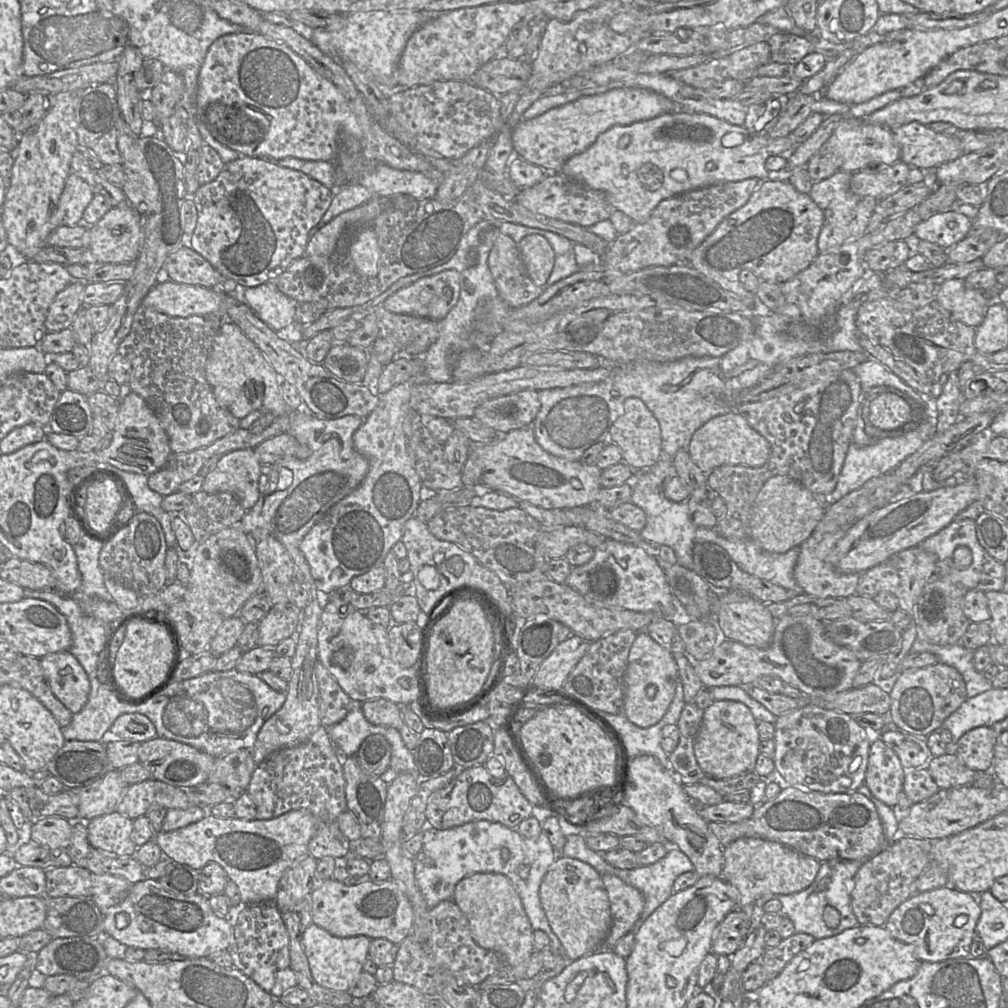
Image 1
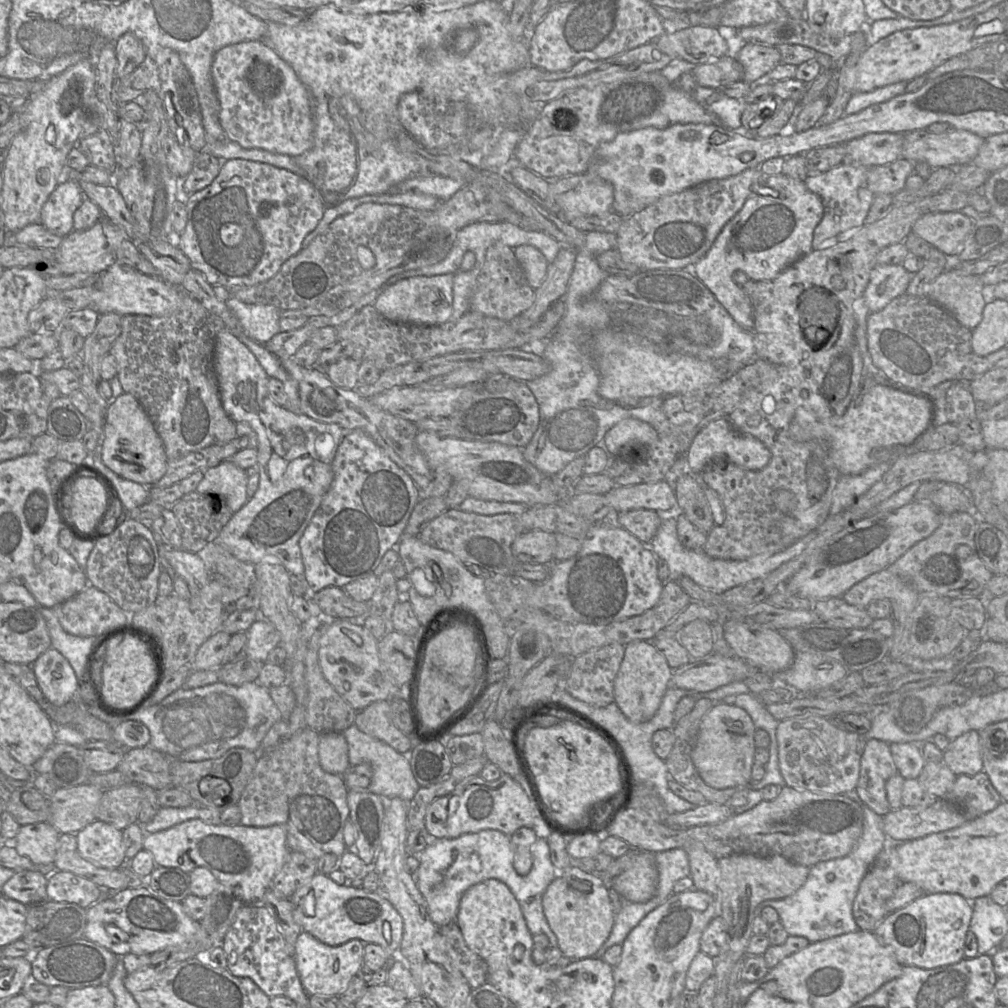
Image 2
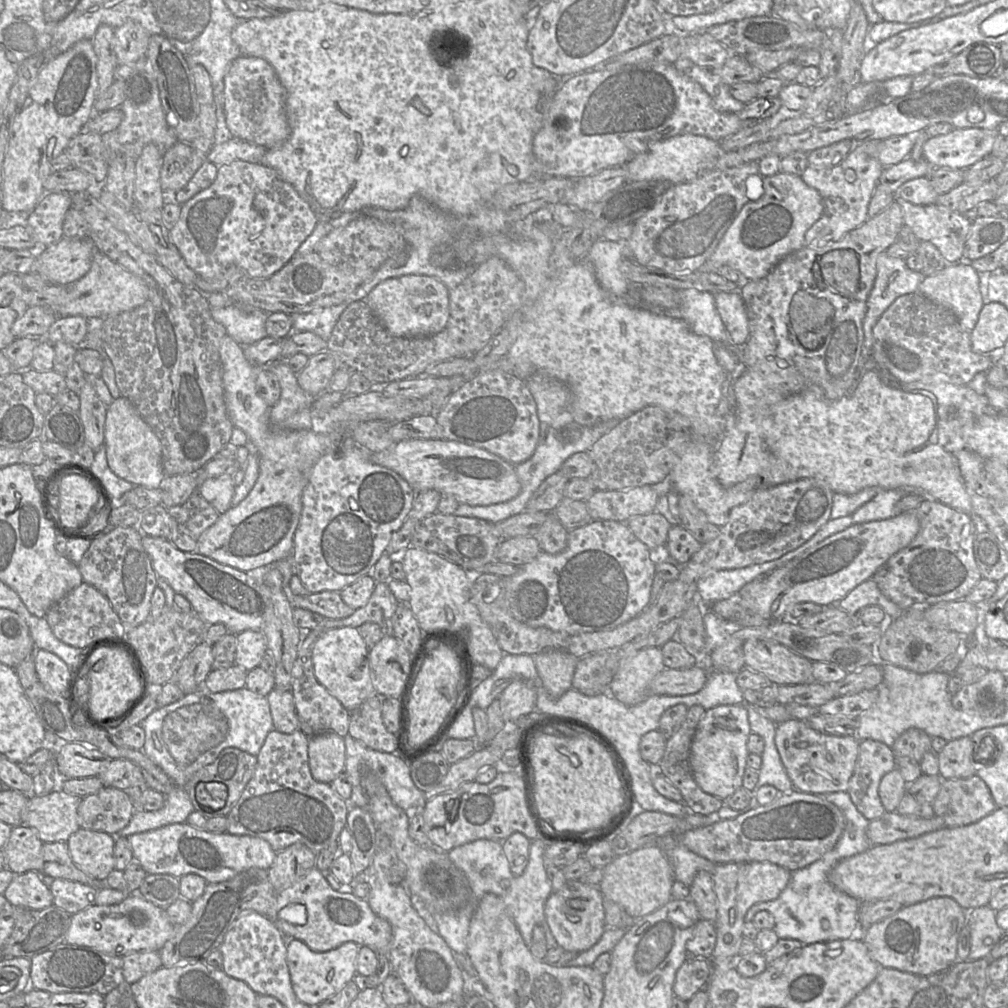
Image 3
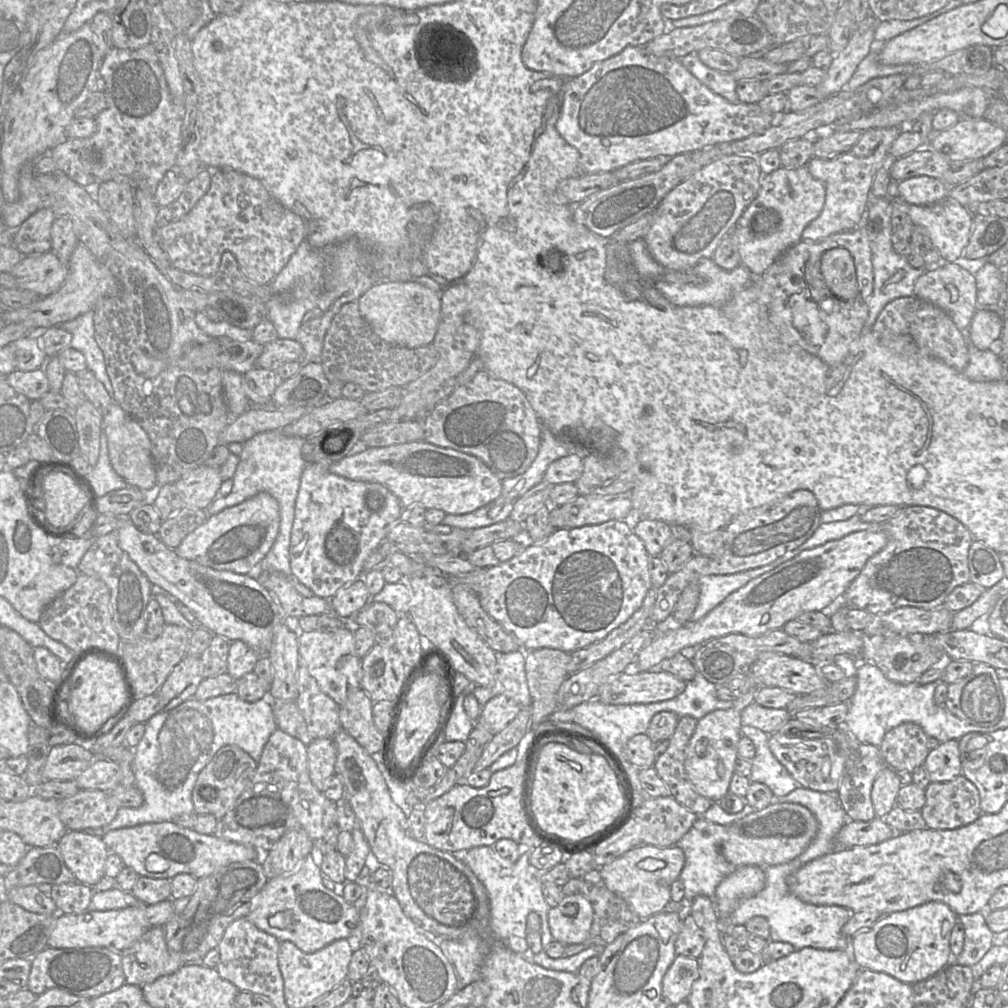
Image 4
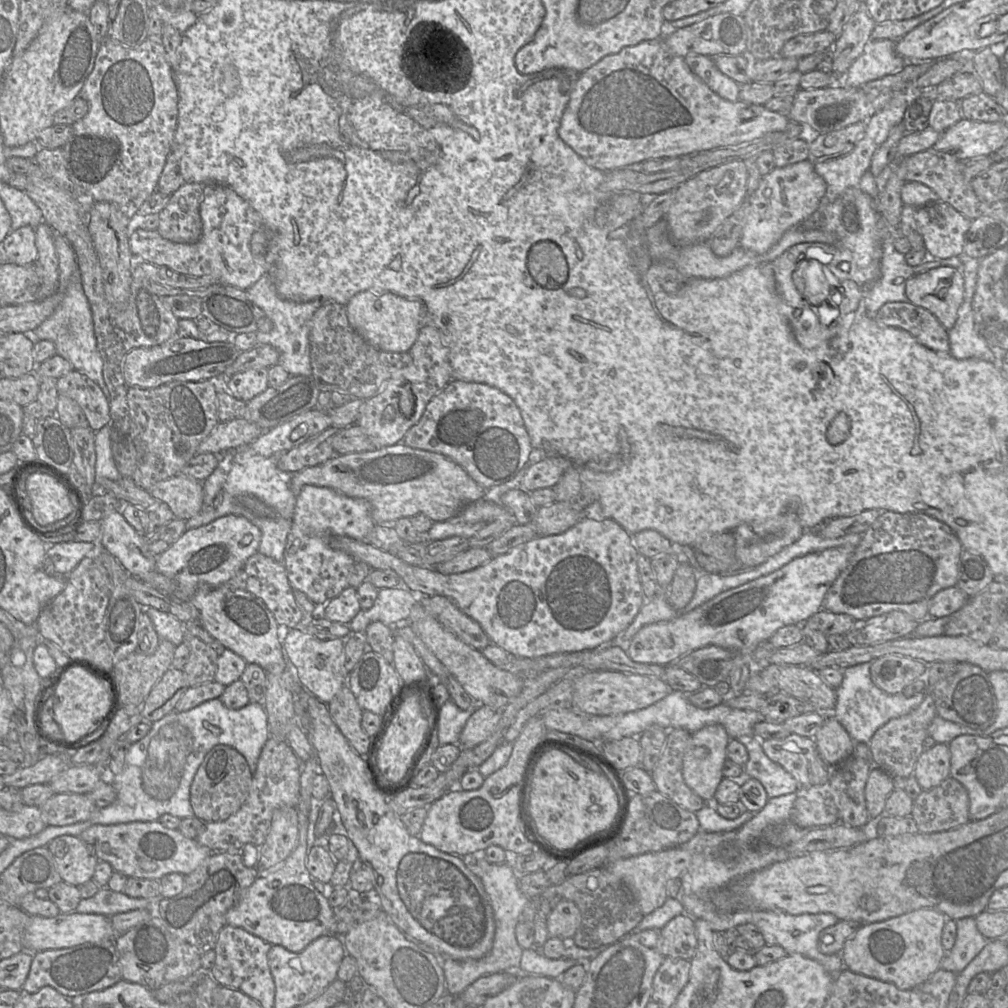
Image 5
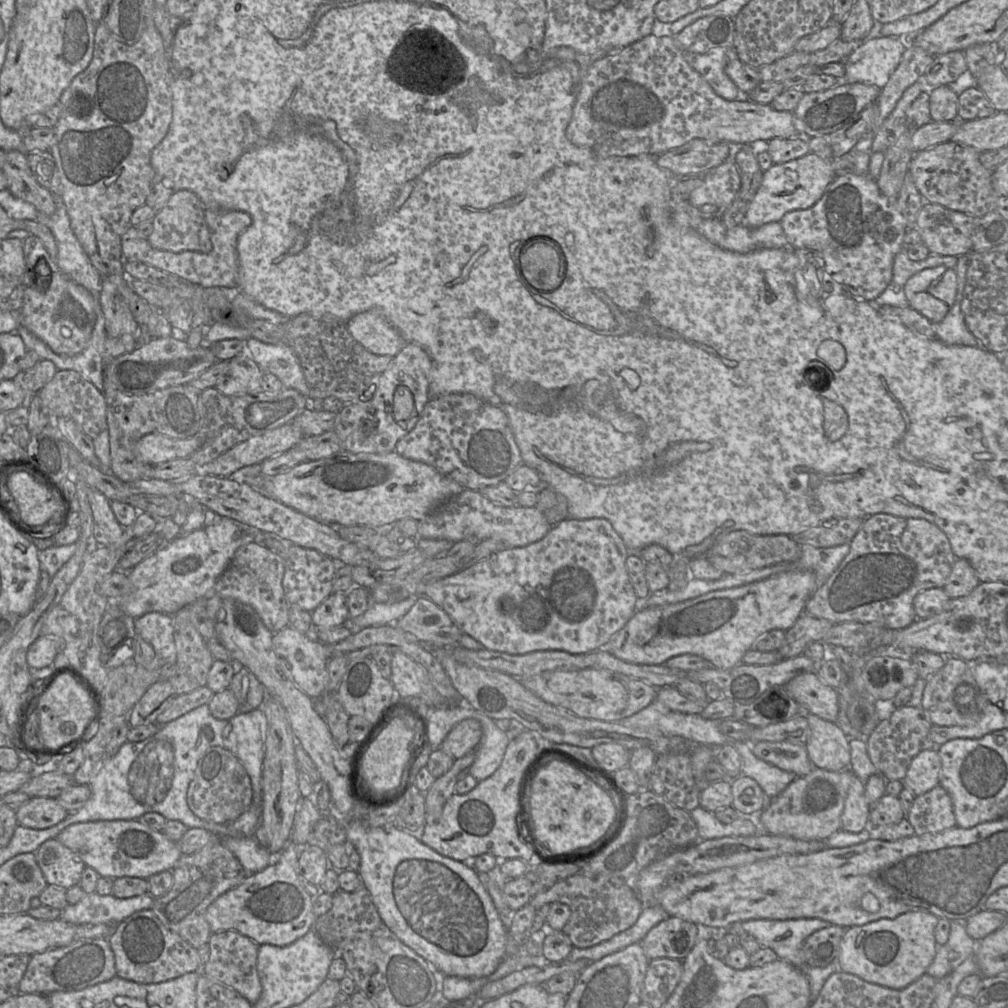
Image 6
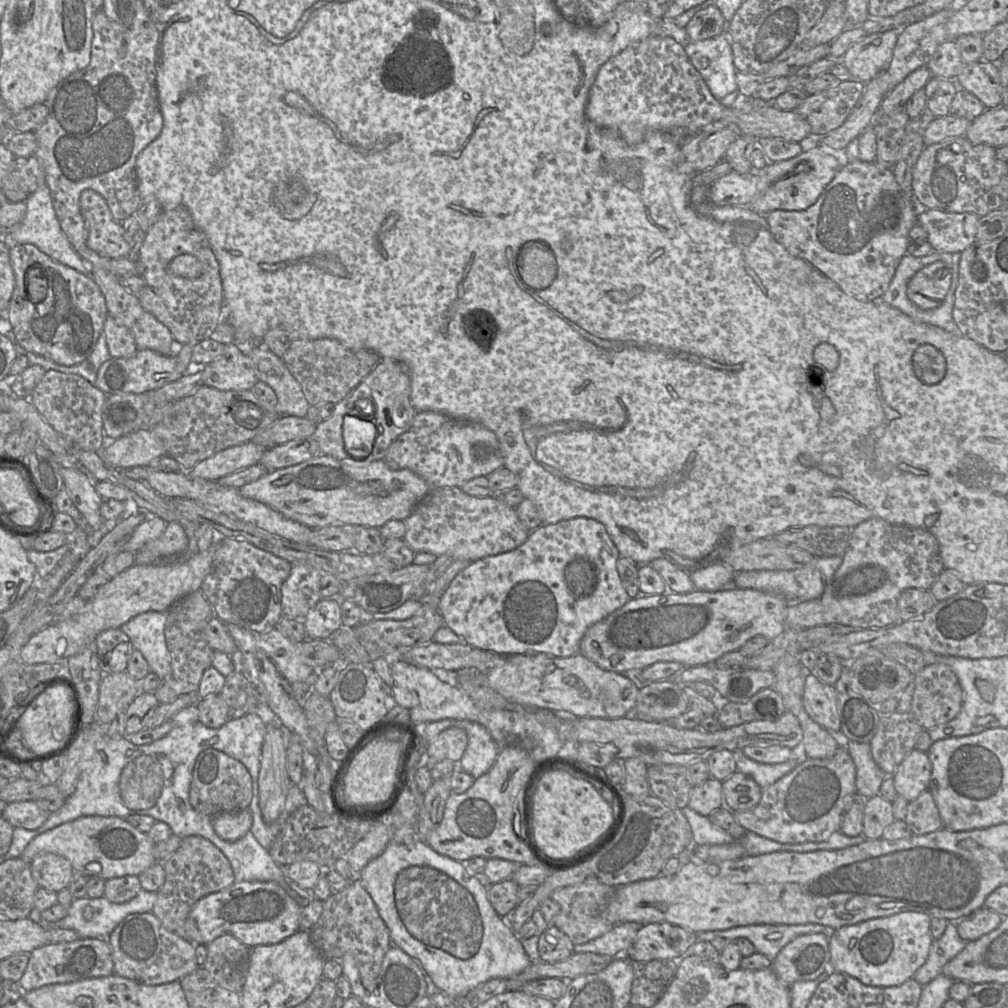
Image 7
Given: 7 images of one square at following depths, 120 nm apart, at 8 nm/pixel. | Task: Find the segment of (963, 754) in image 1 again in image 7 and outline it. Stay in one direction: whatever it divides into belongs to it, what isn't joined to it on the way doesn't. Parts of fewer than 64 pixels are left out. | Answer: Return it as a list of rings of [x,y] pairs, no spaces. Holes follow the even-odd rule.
[[[913,749],[891,777],[895,790],[906,801],[915,800],[929,786],[932,766],[926,752]]]

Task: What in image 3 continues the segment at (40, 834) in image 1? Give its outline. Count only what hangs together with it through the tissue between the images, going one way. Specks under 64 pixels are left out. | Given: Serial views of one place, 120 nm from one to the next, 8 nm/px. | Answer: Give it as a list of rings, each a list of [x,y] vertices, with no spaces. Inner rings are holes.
[[[20,825],[12,827],[11,834],[2,848],[5,868],[14,874],[42,869],[43,842],[35,829]]]

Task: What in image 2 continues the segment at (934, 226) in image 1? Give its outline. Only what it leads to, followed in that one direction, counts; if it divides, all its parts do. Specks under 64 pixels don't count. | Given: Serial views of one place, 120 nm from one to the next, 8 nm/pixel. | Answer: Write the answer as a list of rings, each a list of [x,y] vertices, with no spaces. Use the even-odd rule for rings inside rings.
[[[961,211],[933,212],[921,216],[912,232],[954,259],[973,225],[974,220]]]

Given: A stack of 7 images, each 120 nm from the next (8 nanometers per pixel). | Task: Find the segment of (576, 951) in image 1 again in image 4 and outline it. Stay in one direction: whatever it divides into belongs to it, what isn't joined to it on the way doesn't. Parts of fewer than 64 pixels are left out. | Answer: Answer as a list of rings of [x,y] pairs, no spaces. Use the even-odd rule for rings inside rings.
[[[583,895],[565,896],[548,912],[548,924],[553,940],[566,946],[586,942],[593,915],[592,905]]]

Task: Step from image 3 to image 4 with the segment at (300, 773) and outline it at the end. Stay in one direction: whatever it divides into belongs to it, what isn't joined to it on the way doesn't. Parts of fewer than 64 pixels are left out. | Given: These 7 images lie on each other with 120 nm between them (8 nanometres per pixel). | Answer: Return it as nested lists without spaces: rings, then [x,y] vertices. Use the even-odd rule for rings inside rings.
[[[276,729],[265,744],[252,781],[223,818],[218,820],[214,836],[269,852],[288,831],[304,830],[313,842],[320,840],[336,823],[337,805],[317,789],[309,776],[307,746]]]

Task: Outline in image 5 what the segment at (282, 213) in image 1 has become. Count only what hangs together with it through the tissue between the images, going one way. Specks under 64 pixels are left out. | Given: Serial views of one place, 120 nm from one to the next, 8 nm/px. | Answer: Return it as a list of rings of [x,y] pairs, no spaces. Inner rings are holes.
[[[223,185],[206,186],[200,205],[202,221],[201,238],[192,244],[174,243],[163,238],[157,230],[137,227],[129,236],[133,256],[144,262],[165,266],[176,272],[195,276],[211,277],[214,284],[248,289],[263,275],[270,274],[276,254],[269,249],[264,255],[255,255],[250,249],[252,235],[264,228],[260,214],[234,190]]]

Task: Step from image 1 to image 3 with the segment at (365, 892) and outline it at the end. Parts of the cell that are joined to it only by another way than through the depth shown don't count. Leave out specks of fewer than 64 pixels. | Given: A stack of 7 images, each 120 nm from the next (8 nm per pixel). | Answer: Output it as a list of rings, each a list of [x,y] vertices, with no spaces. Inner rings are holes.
[[[317,867],[292,886],[276,893],[276,906],[272,908],[269,919],[285,937],[298,939],[315,952],[325,952],[348,941],[370,947],[377,954],[375,975],[380,985],[391,973],[389,947],[392,929],[388,921],[372,911],[367,899],[334,890]]]

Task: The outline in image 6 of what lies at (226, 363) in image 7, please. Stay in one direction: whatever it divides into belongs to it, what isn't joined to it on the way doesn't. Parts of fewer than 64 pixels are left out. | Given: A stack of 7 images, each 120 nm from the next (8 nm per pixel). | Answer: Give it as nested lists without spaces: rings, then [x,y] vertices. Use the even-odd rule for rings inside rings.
[[[245,351],[229,360],[226,374],[214,387],[226,396],[257,393],[261,391],[263,374],[257,363]]]

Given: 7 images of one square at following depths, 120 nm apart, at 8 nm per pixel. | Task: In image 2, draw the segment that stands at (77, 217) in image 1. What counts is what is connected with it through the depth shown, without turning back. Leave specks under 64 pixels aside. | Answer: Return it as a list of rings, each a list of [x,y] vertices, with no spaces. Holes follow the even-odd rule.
[[[65,180],[49,195],[40,213],[40,224],[51,233],[65,237],[73,230],[73,214],[85,199],[78,181]]]

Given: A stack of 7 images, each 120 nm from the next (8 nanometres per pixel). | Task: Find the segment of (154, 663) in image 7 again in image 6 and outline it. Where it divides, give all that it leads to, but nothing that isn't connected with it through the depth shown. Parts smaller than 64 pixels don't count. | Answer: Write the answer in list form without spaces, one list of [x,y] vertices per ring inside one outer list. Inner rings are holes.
[[[149,612],[135,619],[136,635],[154,648],[156,657],[163,663],[176,663],[176,646],[171,615]]]

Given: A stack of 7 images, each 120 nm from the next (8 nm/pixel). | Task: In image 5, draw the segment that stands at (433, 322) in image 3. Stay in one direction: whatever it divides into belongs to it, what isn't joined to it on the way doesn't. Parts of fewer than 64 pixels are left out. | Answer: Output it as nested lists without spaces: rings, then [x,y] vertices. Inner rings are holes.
[[[366,290],[357,293],[346,303],[348,322],[369,344],[386,352],[408,352],[426,321],[427,312],[419,299],[399,296],[391,292]]]

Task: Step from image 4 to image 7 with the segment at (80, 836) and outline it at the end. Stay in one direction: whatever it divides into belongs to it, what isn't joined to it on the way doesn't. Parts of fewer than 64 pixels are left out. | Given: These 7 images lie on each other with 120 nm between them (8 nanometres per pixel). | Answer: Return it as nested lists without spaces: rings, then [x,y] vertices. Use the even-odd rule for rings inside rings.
[[[53,853],[36,856],[30,866],[32,877],[38,887],[55,893],[67,888],[74,874],[71,863],[66,858]]]

